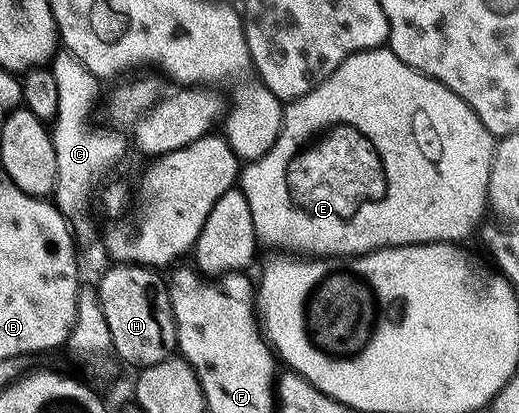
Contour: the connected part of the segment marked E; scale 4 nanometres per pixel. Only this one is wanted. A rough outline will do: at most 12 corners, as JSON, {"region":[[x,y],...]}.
{"region":[[390,47],[240,171],[260,245],[463,242],[496,137]]}

